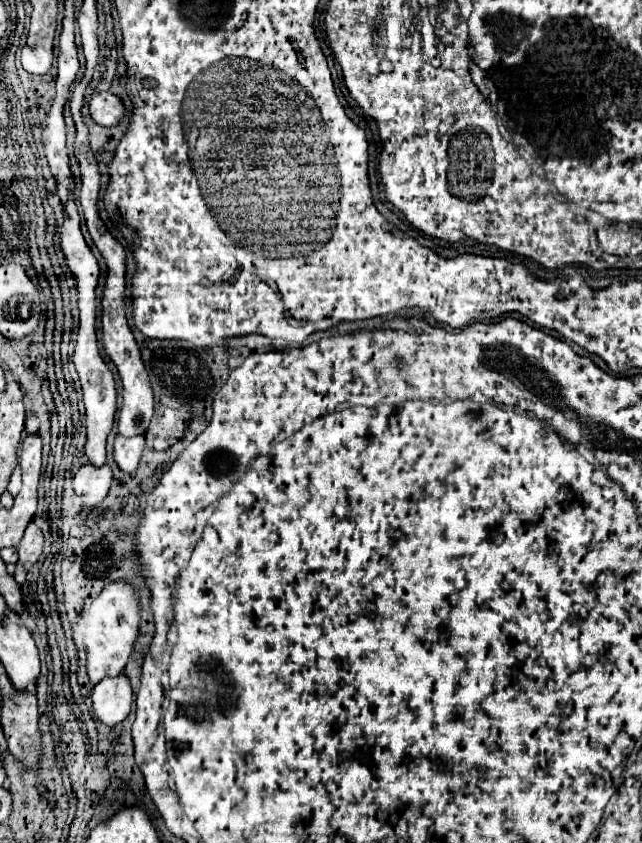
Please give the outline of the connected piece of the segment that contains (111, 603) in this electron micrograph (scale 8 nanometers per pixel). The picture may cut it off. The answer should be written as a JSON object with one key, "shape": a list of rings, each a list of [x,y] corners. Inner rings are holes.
{"shape":[[[111,582],[107,584],[101,594],[93,600],[87,626],[85,626],[85,646],[87,646],[87,670],[91,684],[97,684],[103,676],[117,676],[123,672],[127,658],[133,650],[133,644],[139,636],[141,624],[141,608],[137,588],[131,582]]]}

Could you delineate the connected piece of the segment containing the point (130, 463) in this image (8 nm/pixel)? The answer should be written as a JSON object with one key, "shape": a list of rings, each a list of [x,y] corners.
{"shape":[[[117,434],[115,438],[115,462],[119,464],[119,468],[123,472],[133,472],[139,464],[141,452],[145,448],[145,436],[137,434],[135,438],[123,438],[121,434]]]}

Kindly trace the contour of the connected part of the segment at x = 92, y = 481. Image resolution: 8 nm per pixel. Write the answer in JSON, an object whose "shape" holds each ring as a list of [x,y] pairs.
{"shape":[[[87,462],[73,476],[73,490],[83,500],[85,506],[93,508],[107,496],[107,490],[109,490],[111,482],[113,482],[113,474],[111,474],[109,464],[91,466]]]}

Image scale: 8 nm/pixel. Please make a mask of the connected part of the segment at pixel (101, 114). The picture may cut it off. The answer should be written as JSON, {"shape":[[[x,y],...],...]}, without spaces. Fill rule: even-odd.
{"shape":[[[95,92],[89,102],[89,112],[99,126],[117,126],[125,114],[125,104],[111,92]]]}

